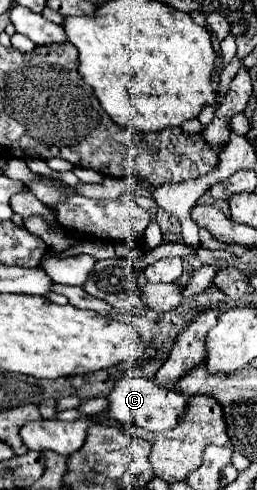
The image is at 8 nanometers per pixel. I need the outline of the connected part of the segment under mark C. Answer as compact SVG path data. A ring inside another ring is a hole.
M121 379L109 393L109 415L121 425L139 425L151 433L173 429L179 423L179 415L187 407L187 397L179 391L155 385L151 379Z

